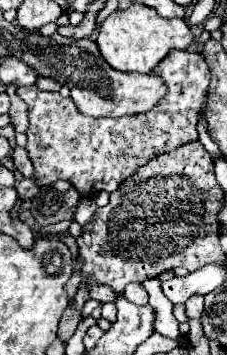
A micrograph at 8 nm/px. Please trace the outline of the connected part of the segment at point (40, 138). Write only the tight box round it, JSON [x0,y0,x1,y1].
[16,50,208,196]

